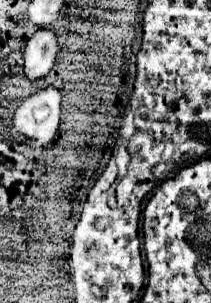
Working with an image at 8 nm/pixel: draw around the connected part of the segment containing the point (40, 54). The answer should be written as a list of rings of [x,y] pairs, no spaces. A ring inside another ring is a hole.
[[[38,29],[28,39],[24,49],[24,75],[30,81],[46,77],[54,65],[58,51],[60,47],[56,41],[56,33],[52,29]]]

